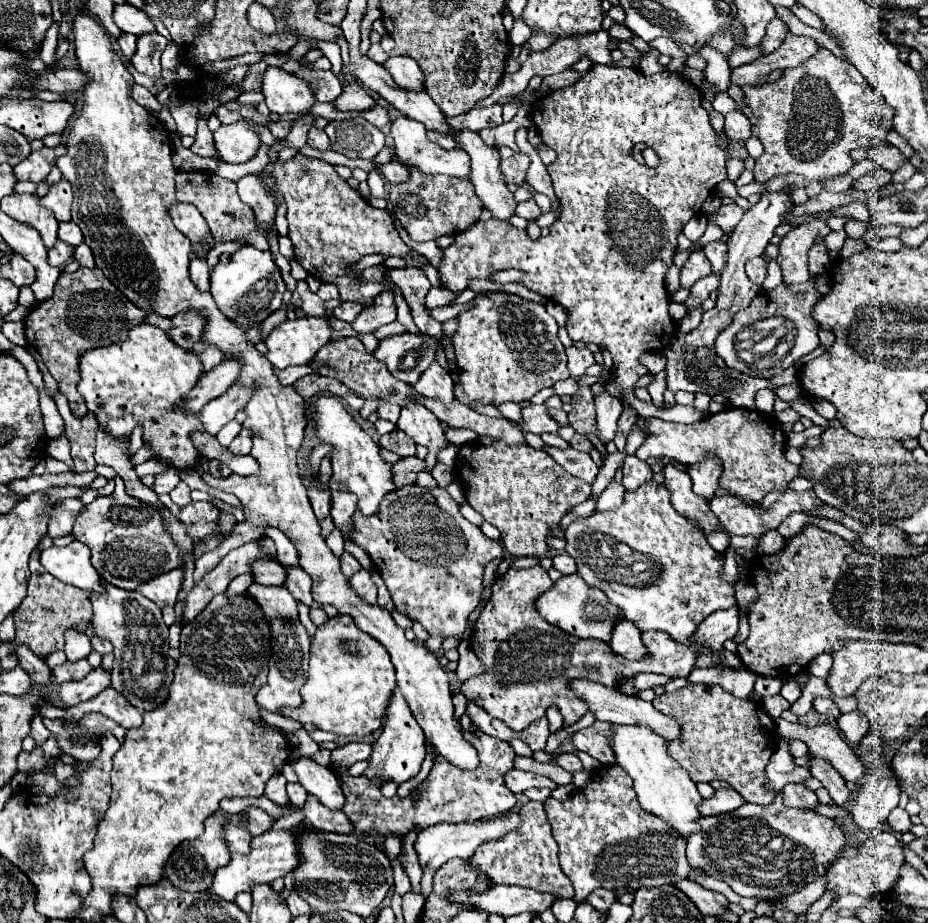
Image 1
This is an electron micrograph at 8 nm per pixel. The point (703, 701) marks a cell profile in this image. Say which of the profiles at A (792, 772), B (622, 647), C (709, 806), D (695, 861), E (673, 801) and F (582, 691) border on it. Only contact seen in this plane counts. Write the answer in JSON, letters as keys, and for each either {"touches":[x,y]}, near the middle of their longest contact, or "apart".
{"A":{"touches":[765,772]},"B":"apart","C":{"touches":[739,793]},"D":{"touches":[762,804]},"E":{"touches":[679,764]},"F":{"touches":[669,716]}}

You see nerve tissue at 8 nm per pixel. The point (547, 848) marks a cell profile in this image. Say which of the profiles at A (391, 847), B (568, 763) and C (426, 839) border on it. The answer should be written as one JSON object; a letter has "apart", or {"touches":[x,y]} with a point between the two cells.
{"A":"apart","B":"apart","C":{"touches":[498,837]}}

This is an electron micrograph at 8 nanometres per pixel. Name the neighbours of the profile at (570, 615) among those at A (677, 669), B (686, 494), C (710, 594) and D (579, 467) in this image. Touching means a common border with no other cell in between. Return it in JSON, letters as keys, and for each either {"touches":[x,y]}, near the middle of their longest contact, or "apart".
{"A":{"touches":[558,626]},"B":"apart","C":{"touches":[602,592]},"D":"apart"}

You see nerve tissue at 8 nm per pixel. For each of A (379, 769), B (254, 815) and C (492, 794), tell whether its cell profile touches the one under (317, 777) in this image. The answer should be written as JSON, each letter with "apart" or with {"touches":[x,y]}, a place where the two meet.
{"A":"apart","B":"apart","C":{"touches":[339,785]}}

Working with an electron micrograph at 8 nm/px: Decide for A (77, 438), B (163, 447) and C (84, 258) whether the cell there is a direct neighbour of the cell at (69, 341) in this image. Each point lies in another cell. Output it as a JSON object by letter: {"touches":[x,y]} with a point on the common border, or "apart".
{"A":{"touches":[69,406]},"B":{"touches":[95,348]},"C":{"touches":[88,268]}}

